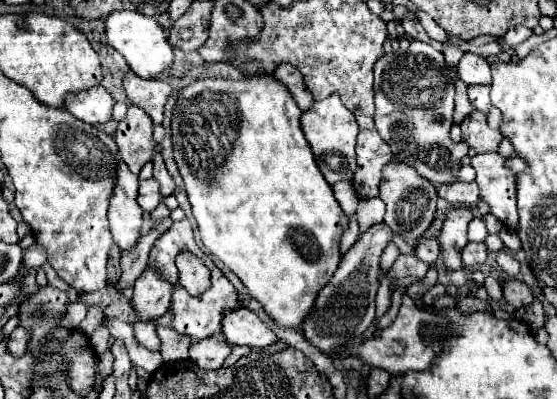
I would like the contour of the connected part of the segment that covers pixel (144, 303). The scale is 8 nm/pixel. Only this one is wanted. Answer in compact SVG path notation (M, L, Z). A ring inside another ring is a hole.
M145 269L145 273L135 281L131 305L139 321L155 321L169 311L173 287L165 283L155 269Z

